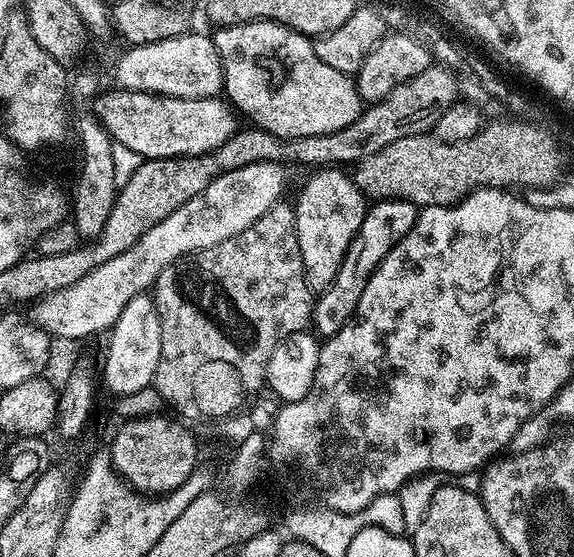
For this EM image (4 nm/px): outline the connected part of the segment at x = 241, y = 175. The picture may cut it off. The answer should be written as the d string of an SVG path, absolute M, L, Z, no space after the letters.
M252 164L215 178L207 190L195 194L195 198L183 202L183 206L167 214L167 218L151 226L151 230L144 232L130 248L123 250L123 254L107 258L103 266L95 266L95 270L79 278L75 286L67 286L67 290L36 301L36 325L57 340L81 340L84 336L112 329L119 314L123 314L123 306L127 306L131 298L148 293L171 262L180 256L219 246L219 242L236 238L247 226L259 222L259 218L282 199L281 191L285 186L281 182L281 172L280 164Z

